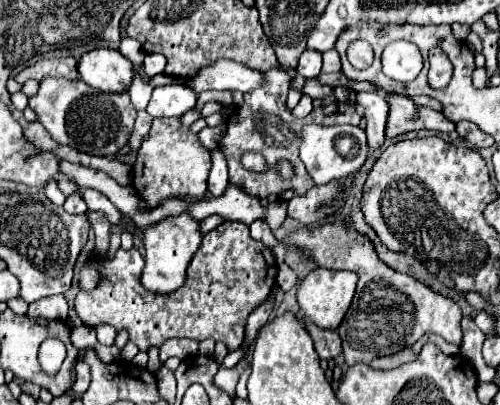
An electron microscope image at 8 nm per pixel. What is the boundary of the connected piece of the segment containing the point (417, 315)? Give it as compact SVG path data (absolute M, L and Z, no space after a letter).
M338 221L312 231L292 231L290 243L300 245L316 259L320 267L354 271L360 277L354 303L350 305L344 321L338 327L338 335L342 339L342 355L348 365L354 365L358 361L370 363L374 357L398 353L400 349L416 343L426 331L444 337L448 343L462 343L462 313L458 303L450 297L434 293L418 279L384 265L376 257L372 243L364 237L356 237L356 233L350 231L346 223Z

